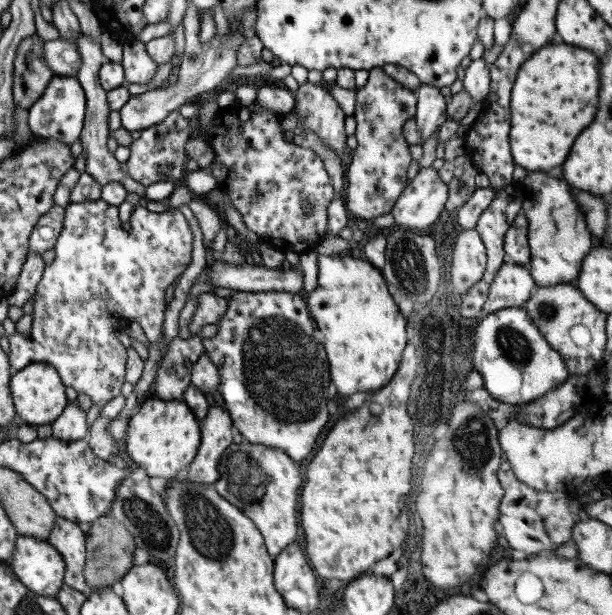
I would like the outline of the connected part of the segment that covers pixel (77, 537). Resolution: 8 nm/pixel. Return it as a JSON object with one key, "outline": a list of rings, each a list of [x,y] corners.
{"outline":[[[55,516],[46,541],[61,554],[64,562],[63,583],[77,591],[83,591],[86,585],[82,574],[85,536],[81,528],[72,521]]]}

